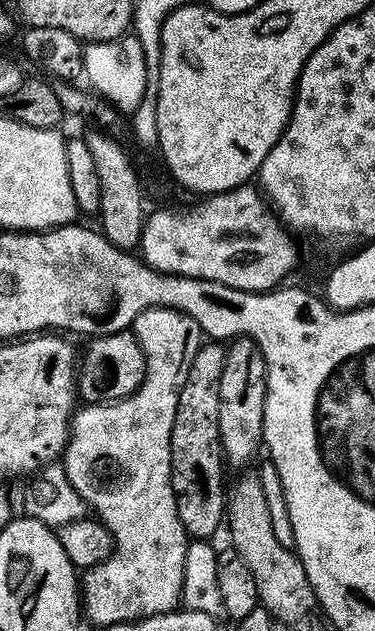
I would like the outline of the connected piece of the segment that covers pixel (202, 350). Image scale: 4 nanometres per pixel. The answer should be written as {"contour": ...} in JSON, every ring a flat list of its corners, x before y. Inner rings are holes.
{"contour":[[204,343,192,355,190,372,178,394,170,432,171,483,177,500,177,516,195,540,211,540,225,522,225,451,219,439,219,380,226,362,221,345]]}

